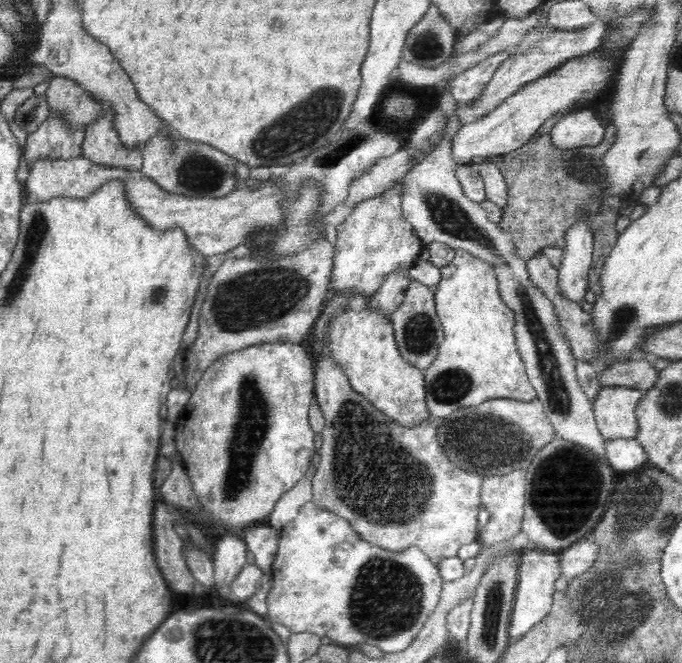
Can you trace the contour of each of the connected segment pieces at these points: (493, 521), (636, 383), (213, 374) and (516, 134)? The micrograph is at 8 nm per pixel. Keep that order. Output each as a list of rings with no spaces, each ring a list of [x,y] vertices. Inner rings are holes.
[[[518,469],[505,475],[488,475],[481,482],[481,506],[490,514],[487,525],[480,527],[479,540],[485,546],[505,541],[517,535],[521,530],[523,506],[525,504],[525,472]]]
[[[650,359],[618,361],[604,372],[597,372],[602,387],[624,386],[647,391],[656,384],[660,372],[656,371]]]
[[[260,343],[252,347],[243,348],[241,351],[231,352],[218,357],[204,372],[204,376],[197,382],[196,388],[191,391],[191,398],[182,412],[181,418],[175,423],[175,439],[177,450],[181,454],[181,462],[190,477],[192,489],[200,504],[216,518],[224,528],[238,528],[244,530],[246,526],[258,524],[256,518],[267,518],[272,514],[278,499],[287,490],[290,490],[310,468],[312,456],[318,449],[319,435],[310,426],[309,410],[314,392],[314,361],[307,353],[303,344],[296,343]]]
[[[584,53],[565,60],[553,71],[524,83],[516,89],[498,108],[482,115],[474,122],[462,125],[455,133],[451,142],[453,163],[472,164],[475,159],[486,156],[506,155],[508,152],[526,144],[542,123],[554,114],[564,111],[579,100],[595,98],[608,87],[608,82],[614,78],[618,62],[610,55]]]

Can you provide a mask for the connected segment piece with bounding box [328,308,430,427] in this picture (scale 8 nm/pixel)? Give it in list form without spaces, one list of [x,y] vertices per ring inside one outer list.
[[[372,308],[354,309],[332,316],[328,325],[329,349],[342,364],[352,388],[363,394],[376,408],[404,427],[417,427],[430,416],[426,400],[425,374],[402,358],[393,323]]]

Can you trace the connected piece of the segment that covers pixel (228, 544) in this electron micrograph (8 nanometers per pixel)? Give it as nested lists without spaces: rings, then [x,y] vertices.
[[[226,533],[215,542],[212,552],[214,588],[221,592],[222,588],[230,586],[247,564],[246,552],[245,540],[239,533]]]

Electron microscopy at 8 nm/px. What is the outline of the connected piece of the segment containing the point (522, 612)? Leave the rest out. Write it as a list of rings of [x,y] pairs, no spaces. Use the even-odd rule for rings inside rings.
[[[533,547],[522,551],[519,560],[518,590],[516,590],[509,626],[509,643],[520,639],[532,627],[546,618],[547,613],[551,611],[556,580],[561,577],[561,574],[560,553],[538,550]]]

